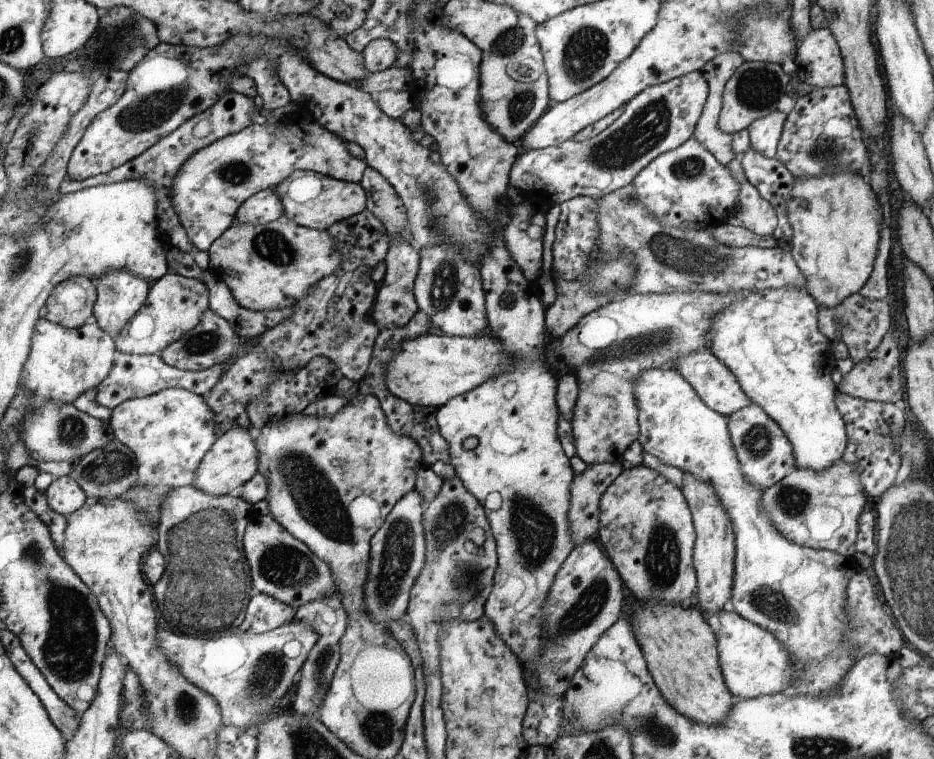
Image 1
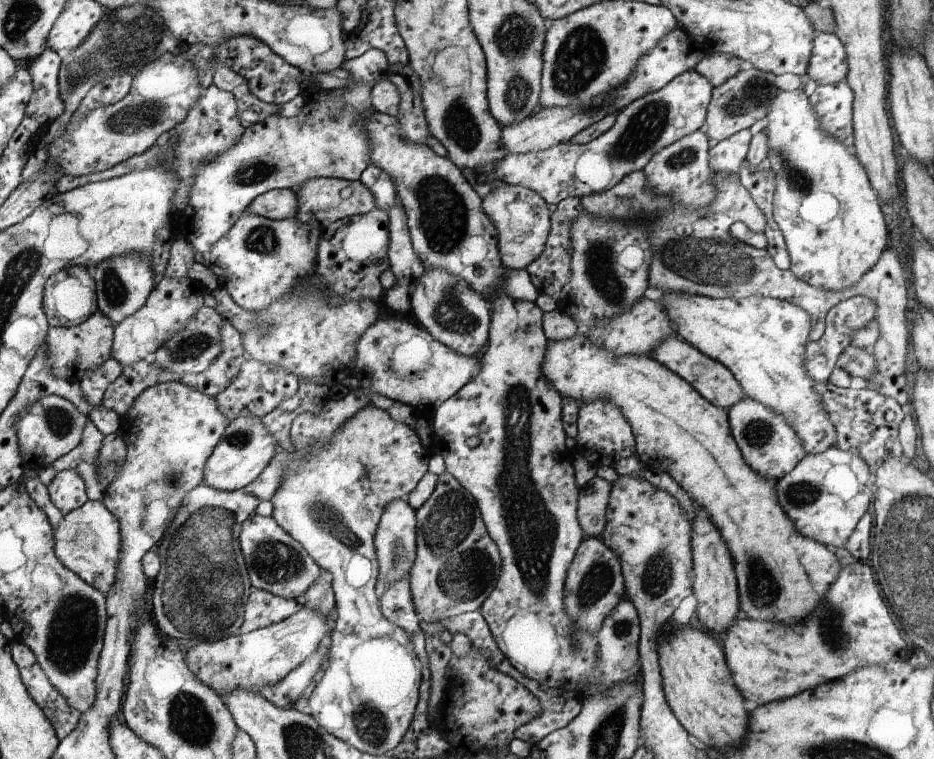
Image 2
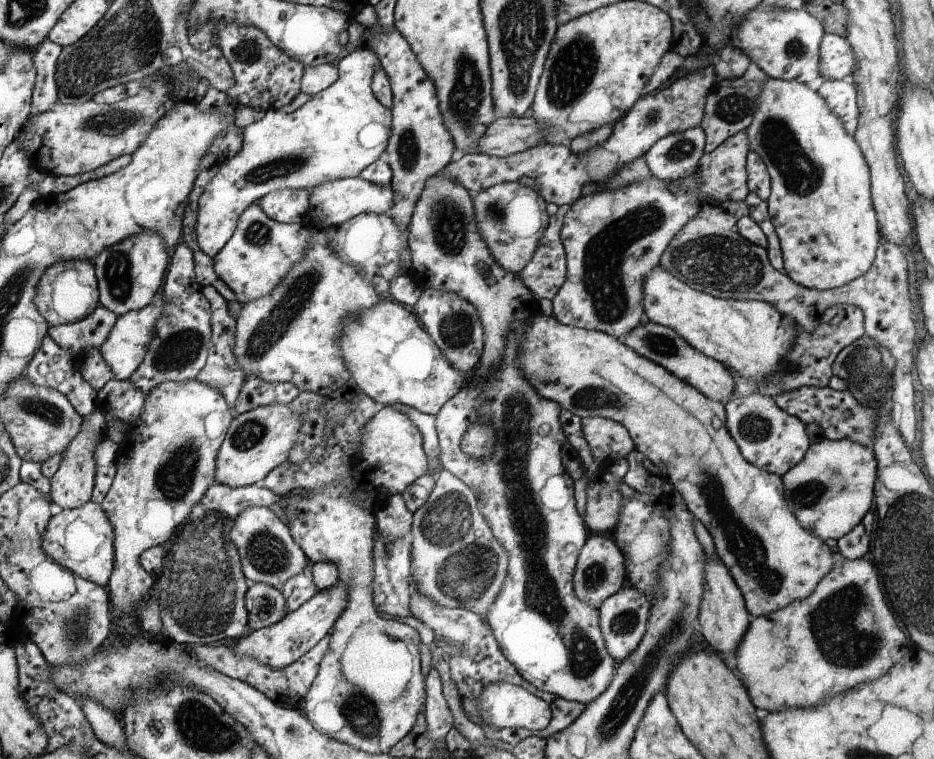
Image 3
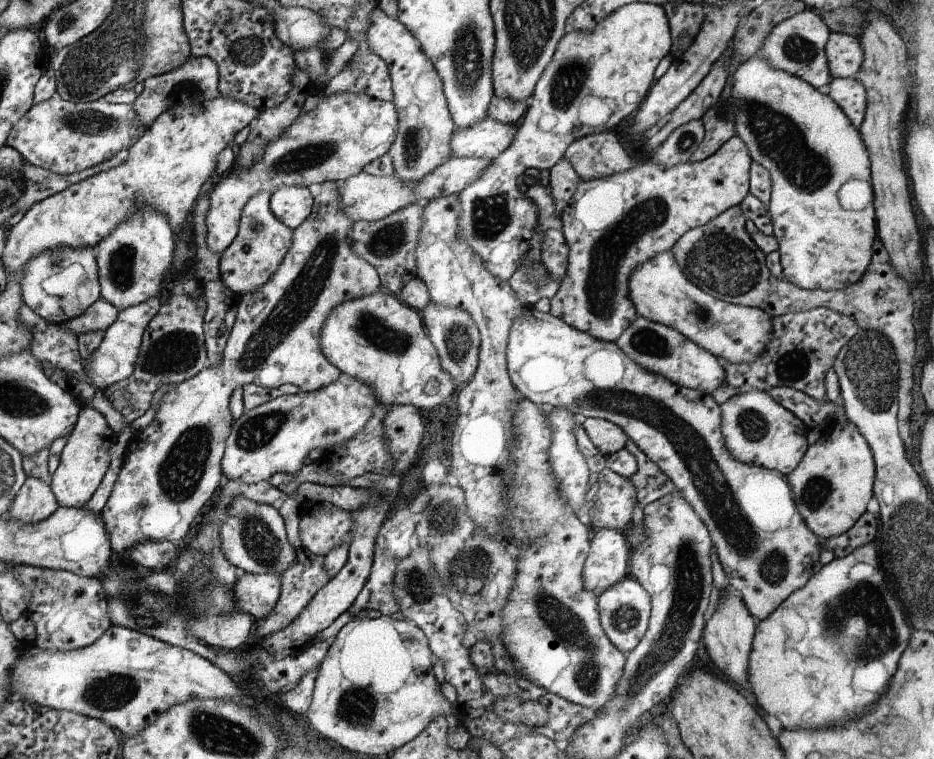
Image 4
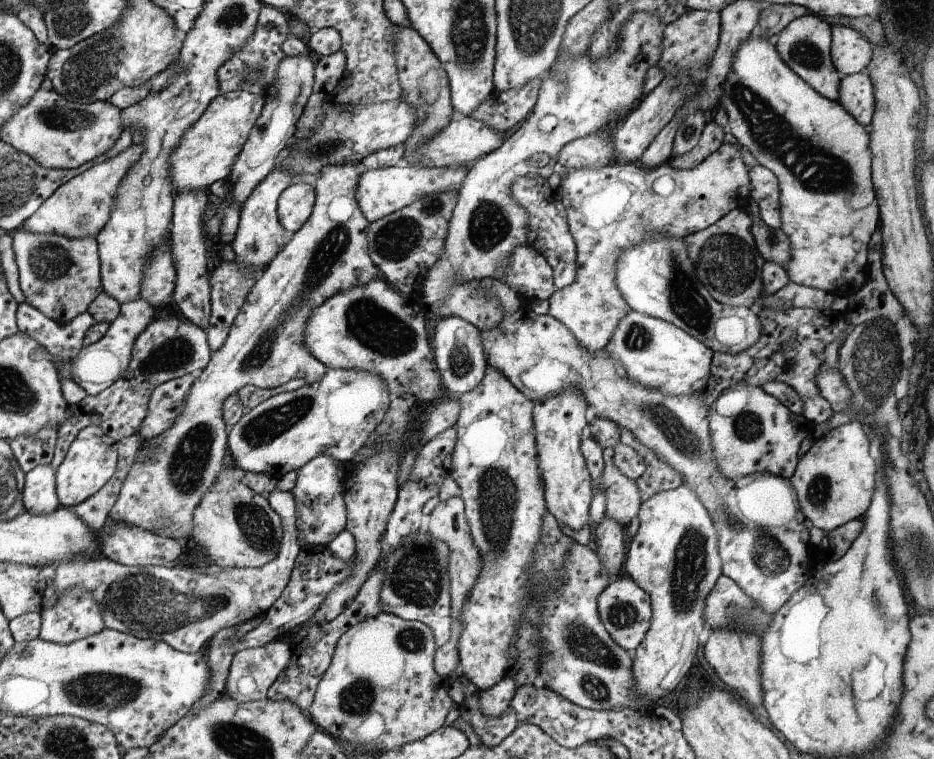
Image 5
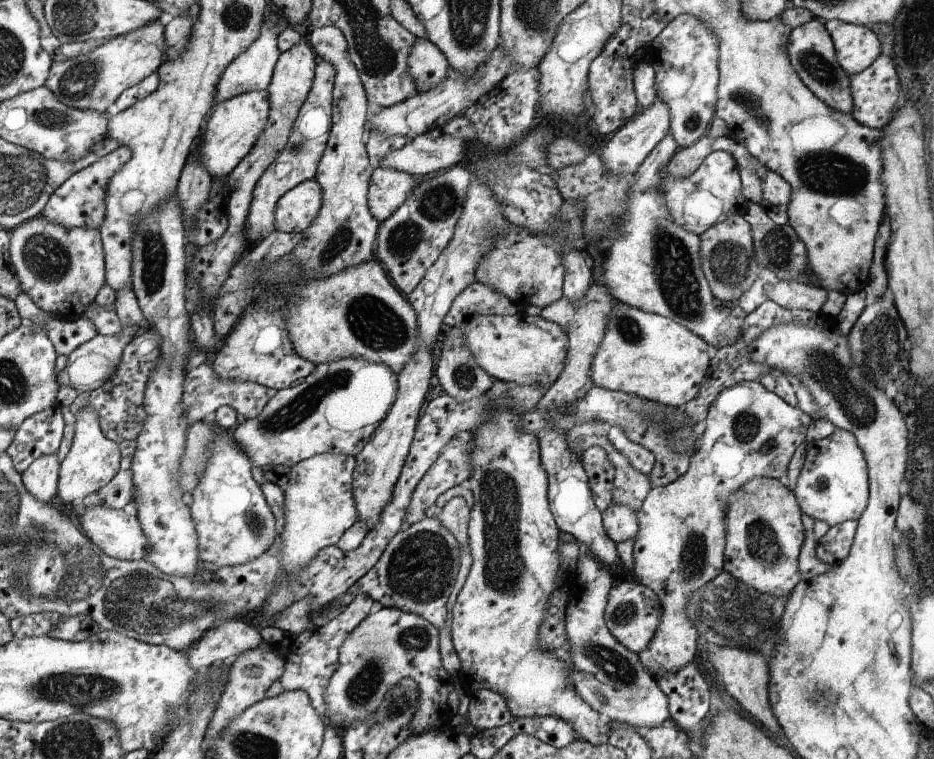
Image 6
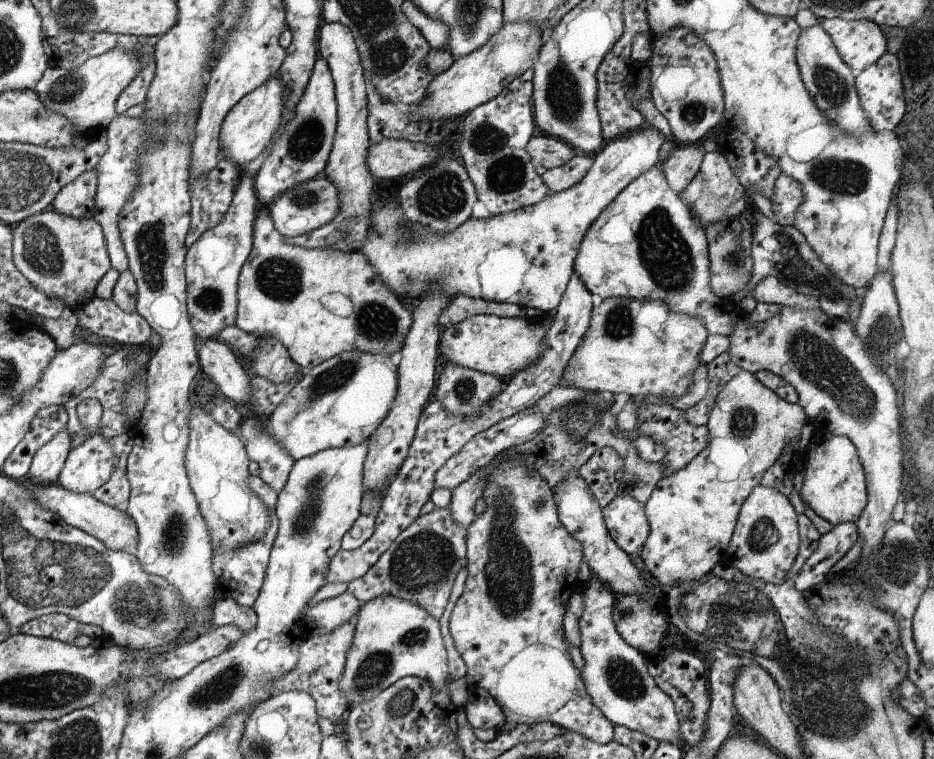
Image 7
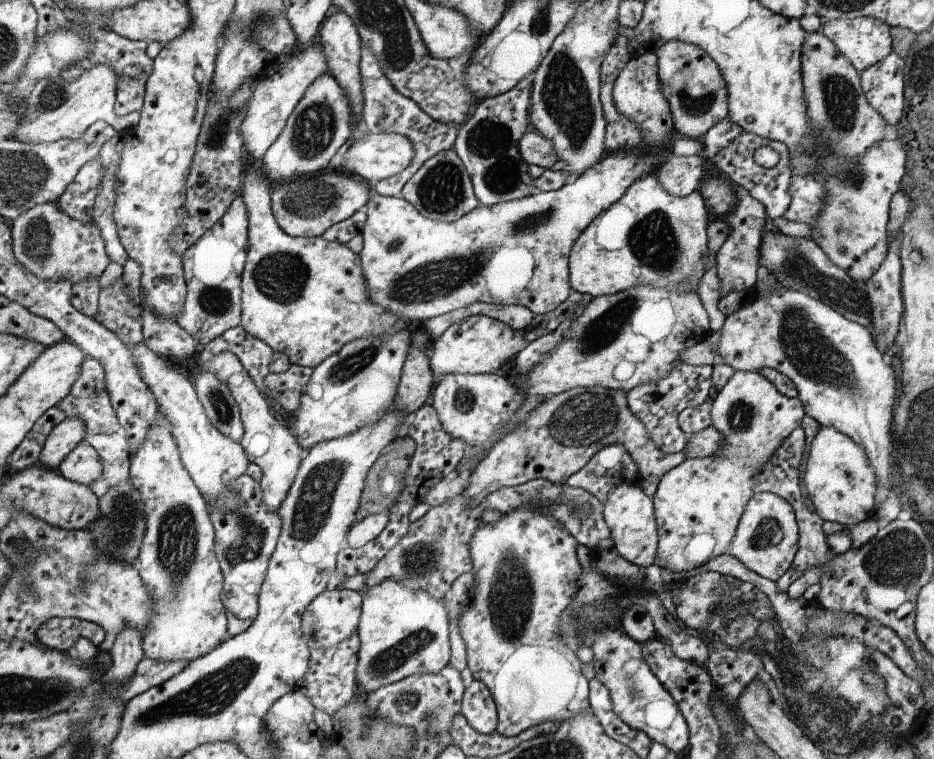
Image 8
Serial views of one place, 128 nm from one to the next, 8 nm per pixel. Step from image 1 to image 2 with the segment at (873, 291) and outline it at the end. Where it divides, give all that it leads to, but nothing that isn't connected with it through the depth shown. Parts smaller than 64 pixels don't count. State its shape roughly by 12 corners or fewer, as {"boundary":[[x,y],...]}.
{"boundary":[[864,296],[840,302],[818,341],[805,345],[805,370],[827,383],[839,355],[873,319]]}

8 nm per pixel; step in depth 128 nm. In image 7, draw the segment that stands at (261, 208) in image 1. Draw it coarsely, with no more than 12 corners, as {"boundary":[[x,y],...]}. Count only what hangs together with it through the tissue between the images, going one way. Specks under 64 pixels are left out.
{"boundary":[[316,176],[267,207],[283,237],[336,219],[340,192]]}

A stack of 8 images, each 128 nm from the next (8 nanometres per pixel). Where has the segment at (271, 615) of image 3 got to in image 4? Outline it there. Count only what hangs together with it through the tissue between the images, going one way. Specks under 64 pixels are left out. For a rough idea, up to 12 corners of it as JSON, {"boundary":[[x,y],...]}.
{"boundary":[[238,570],[237,608],[266,620],[280,596],[276,574]]}

